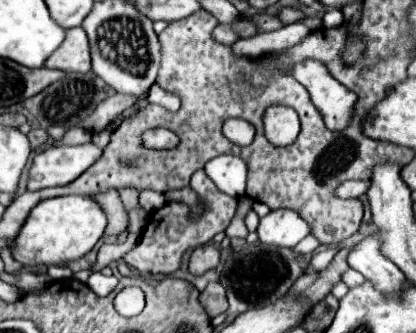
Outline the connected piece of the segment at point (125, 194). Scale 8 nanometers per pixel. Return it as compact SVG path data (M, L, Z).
M120 188L118 194L120 194L126 210L132 210L134 206L138 206L138 192L134 188Z

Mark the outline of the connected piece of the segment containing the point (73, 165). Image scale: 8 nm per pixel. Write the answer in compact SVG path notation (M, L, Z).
M92 142L80 146L50 146L34 158L26 190L64 186L86 172L100 156L102 150Z

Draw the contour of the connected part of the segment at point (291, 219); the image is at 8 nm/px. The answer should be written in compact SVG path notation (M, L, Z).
M270 210L258 224L260 242L272 246L294 248L306 234L310 234L310 226L294 210Z

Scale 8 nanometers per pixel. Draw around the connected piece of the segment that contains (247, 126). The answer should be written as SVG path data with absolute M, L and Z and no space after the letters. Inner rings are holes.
M240 118L226 120L222 126L222 132L230 142L236 142L238 146L248 146L254 140L254 126Z

